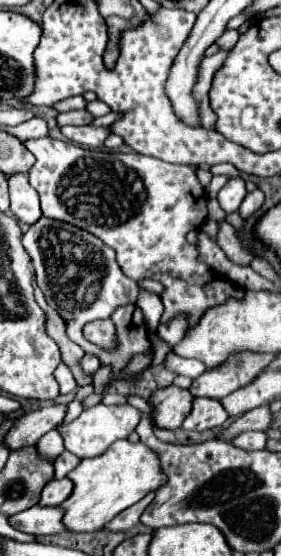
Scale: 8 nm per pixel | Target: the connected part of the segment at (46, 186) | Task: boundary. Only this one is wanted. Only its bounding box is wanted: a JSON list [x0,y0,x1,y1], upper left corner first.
[26,137,244,329]

